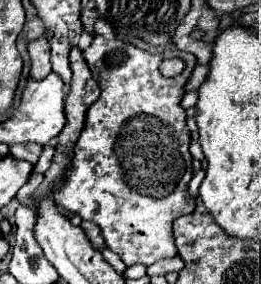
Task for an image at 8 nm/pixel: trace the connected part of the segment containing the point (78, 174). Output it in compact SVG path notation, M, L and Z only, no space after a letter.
M99 34L93 38L91 46L83 50L89 70L101 86L101 96L87 110L85 126L77 140L73 166L67 174L65 184L55 192L53 200L63 210L79 214L83 220L95 222L103 232L105 244L113 252L117 252L127 266L151 266L159 258L177 256L171 228L173 220L195 210L195 202L187 194L189 180L193 178L189 154L191 132L187 128L187 114L181 108L181 98L185 94L185 84L191 78L197 58L189 52L179 50L171 50L171 54L185 60L185 70L175 78L165 78L159 72L159 64L167 56L167 52L149 54L129 42L123 42L121 38L107 40Z

